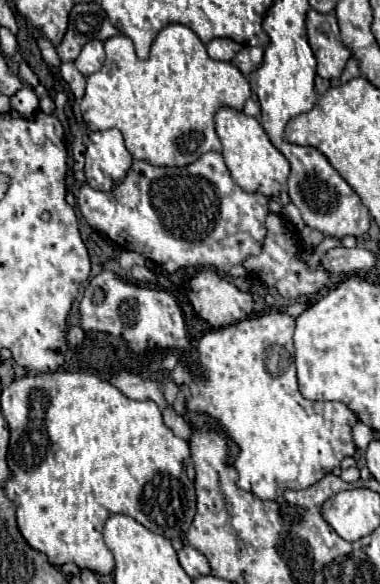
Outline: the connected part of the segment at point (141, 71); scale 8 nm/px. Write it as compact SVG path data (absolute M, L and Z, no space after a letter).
M179 23L167 25L159 31L147 61L139 61L133 41L123 33L105 41L105 55L107 59L103 69L87 77L87 91L81 101L83 121L91 131L117 127L123 133L127 151L133 155L133 159L149 161L155 167L185 167L207 151L221 151L221 141L213 129L215 111L221 107L241 111L245 101L251 97L251 87L243 73L233 63L213 61L199 37L189 27Z

